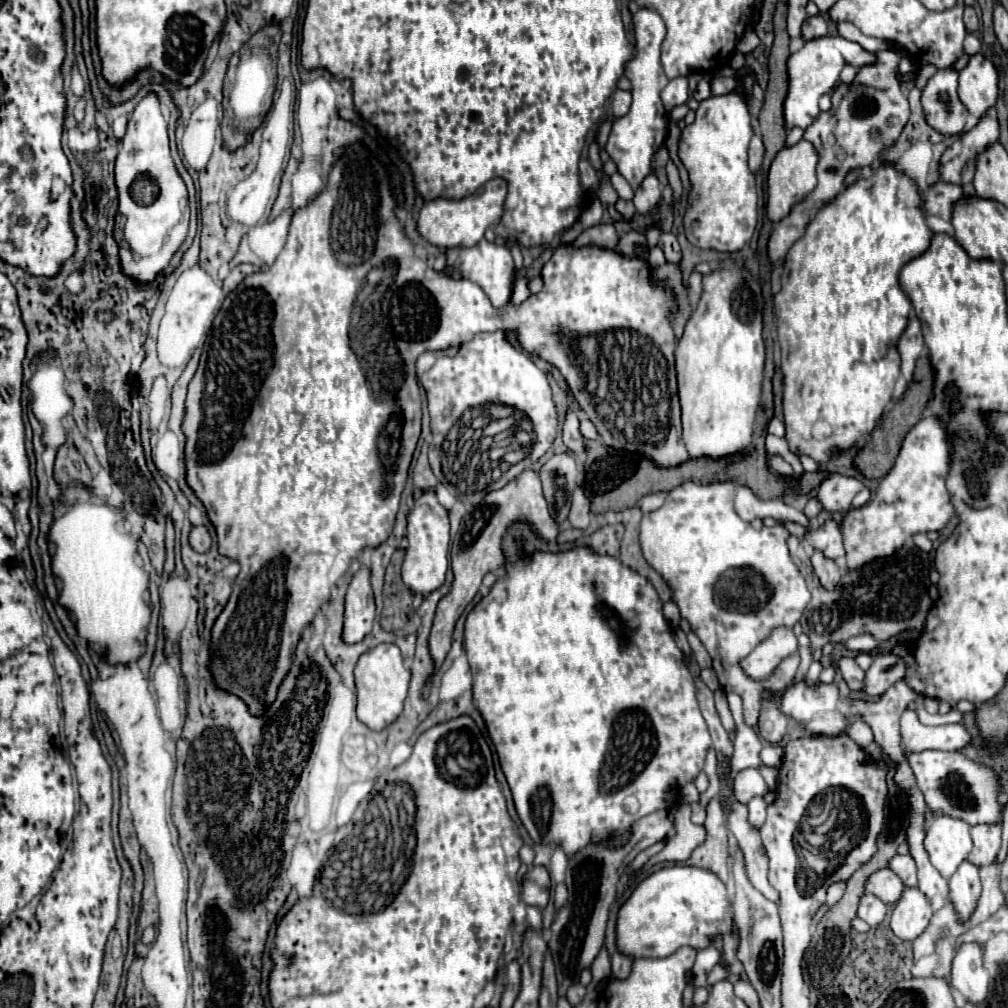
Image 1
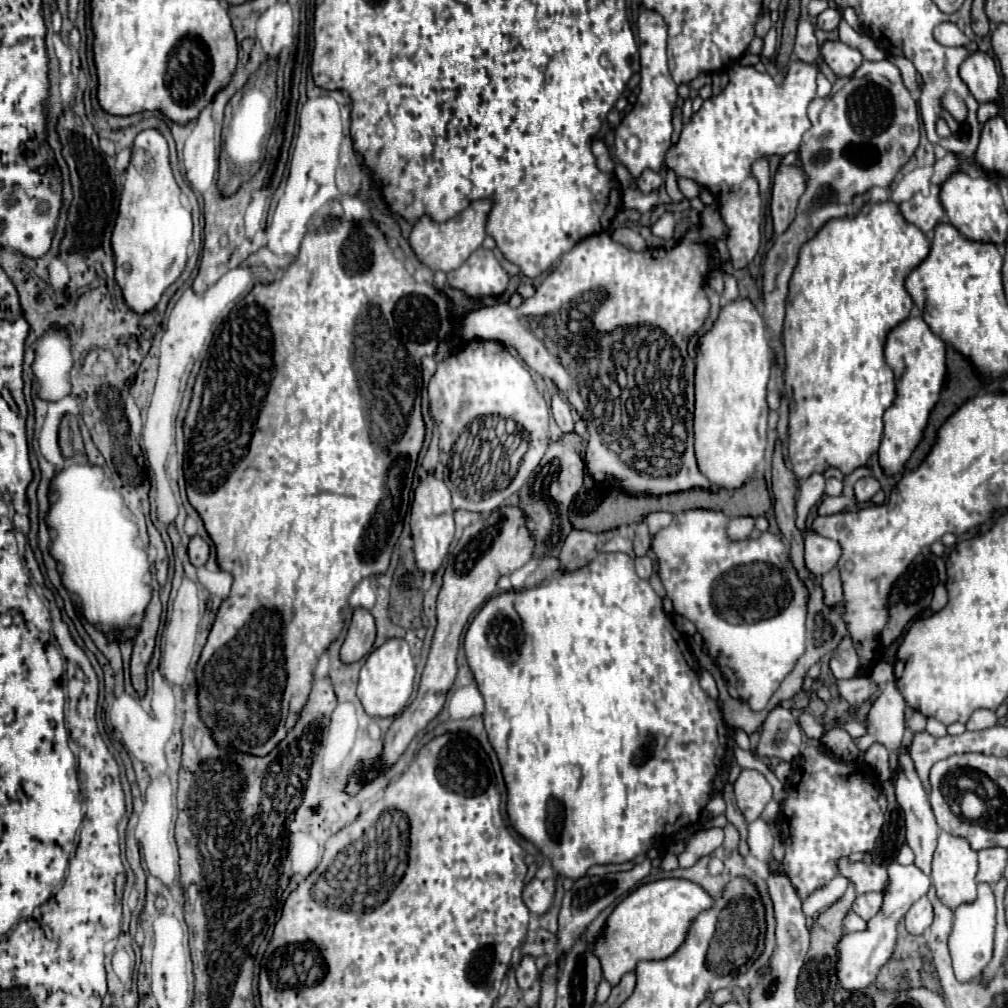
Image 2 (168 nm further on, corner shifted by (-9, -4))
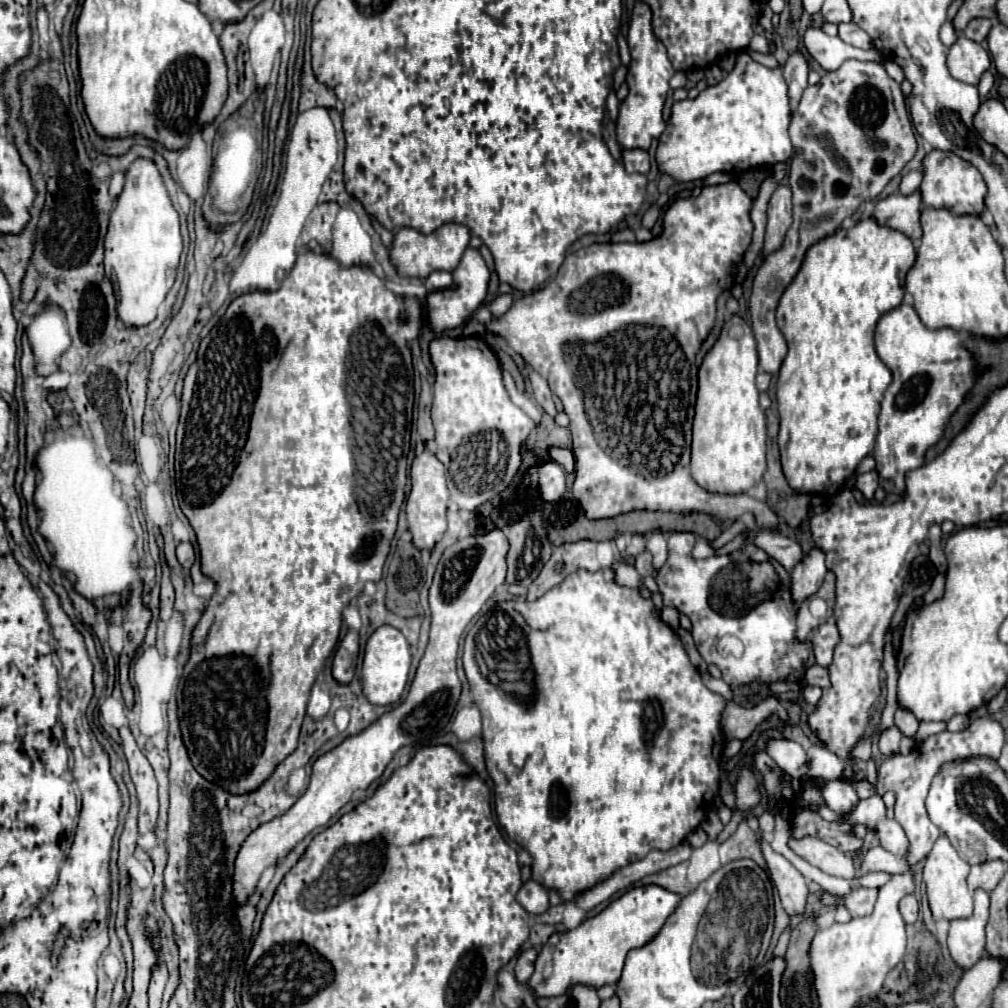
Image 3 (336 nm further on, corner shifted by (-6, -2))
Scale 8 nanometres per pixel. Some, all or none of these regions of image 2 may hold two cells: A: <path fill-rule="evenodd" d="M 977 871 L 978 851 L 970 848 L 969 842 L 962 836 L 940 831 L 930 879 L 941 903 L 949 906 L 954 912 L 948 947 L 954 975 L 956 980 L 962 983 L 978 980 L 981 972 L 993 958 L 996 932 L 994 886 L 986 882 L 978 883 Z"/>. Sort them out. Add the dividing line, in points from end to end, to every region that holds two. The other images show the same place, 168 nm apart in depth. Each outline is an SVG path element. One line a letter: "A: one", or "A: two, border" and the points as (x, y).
A: two, border (977, 882), (975, 898), (971, 902), (963, 902), (953, 909)

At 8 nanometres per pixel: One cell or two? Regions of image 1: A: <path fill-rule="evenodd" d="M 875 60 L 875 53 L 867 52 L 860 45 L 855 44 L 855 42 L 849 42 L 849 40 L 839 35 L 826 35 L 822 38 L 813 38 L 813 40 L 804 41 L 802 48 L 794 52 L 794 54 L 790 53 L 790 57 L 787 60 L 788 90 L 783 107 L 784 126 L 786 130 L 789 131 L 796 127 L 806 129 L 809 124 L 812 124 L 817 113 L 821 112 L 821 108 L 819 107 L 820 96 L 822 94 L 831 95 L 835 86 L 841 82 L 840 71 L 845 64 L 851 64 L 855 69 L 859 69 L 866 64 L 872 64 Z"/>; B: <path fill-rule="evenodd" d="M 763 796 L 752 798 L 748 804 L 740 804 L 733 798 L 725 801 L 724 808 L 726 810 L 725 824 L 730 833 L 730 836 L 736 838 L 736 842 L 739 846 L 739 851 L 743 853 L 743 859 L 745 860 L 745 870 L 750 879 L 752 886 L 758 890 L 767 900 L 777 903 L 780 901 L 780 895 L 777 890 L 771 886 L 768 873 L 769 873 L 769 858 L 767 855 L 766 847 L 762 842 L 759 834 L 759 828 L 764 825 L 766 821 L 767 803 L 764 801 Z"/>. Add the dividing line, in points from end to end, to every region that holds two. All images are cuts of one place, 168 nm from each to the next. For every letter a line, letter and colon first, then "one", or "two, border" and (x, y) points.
A: one
B: two, border (747, 805), (747, 820), (758, 829)

